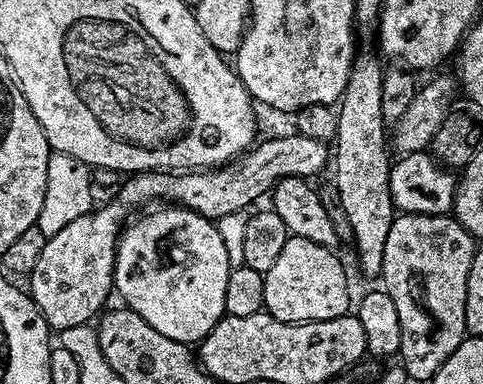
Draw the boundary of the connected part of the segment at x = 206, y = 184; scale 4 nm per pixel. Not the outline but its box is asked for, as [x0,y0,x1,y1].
[28,132,328,332]

